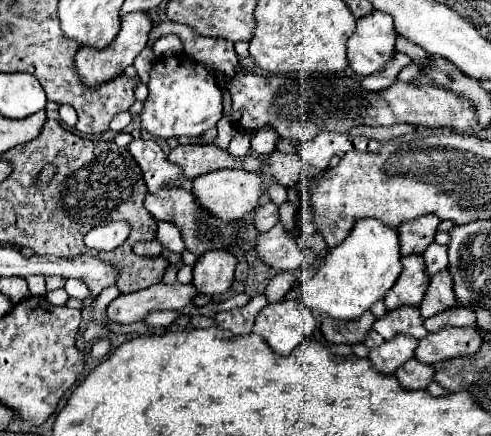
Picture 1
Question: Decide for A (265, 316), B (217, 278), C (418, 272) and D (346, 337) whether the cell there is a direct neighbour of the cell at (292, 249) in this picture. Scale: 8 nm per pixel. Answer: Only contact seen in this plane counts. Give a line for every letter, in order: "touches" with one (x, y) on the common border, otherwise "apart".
A: apart
B: apart
C: apart
D: apart

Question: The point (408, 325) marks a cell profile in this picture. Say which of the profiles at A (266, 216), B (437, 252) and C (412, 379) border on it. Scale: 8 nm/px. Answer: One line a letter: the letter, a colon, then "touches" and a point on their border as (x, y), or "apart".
A: apart
B: apart
C: apart

